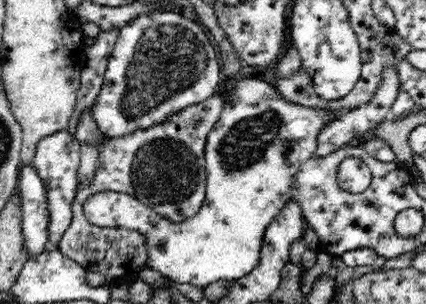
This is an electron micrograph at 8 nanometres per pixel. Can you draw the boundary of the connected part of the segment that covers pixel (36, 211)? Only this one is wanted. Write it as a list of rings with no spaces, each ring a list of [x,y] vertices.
[[[33,165],[22,166],[18,178],[22,211],[22,237],[31,256],[47,250],[50,216],[46,204],[46,189]]]

